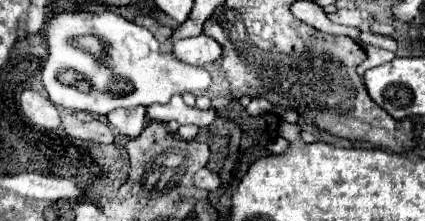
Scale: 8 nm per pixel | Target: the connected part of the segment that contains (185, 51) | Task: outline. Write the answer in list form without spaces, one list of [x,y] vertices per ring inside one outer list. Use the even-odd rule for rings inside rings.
[[[200,33],[192,39],[178,39],[172,43],[172,53],[176,59],[184,61],[186,65],[202,67],[206,63],[214,63],[222,55],[220,43],[216,43],[212,37]]]

